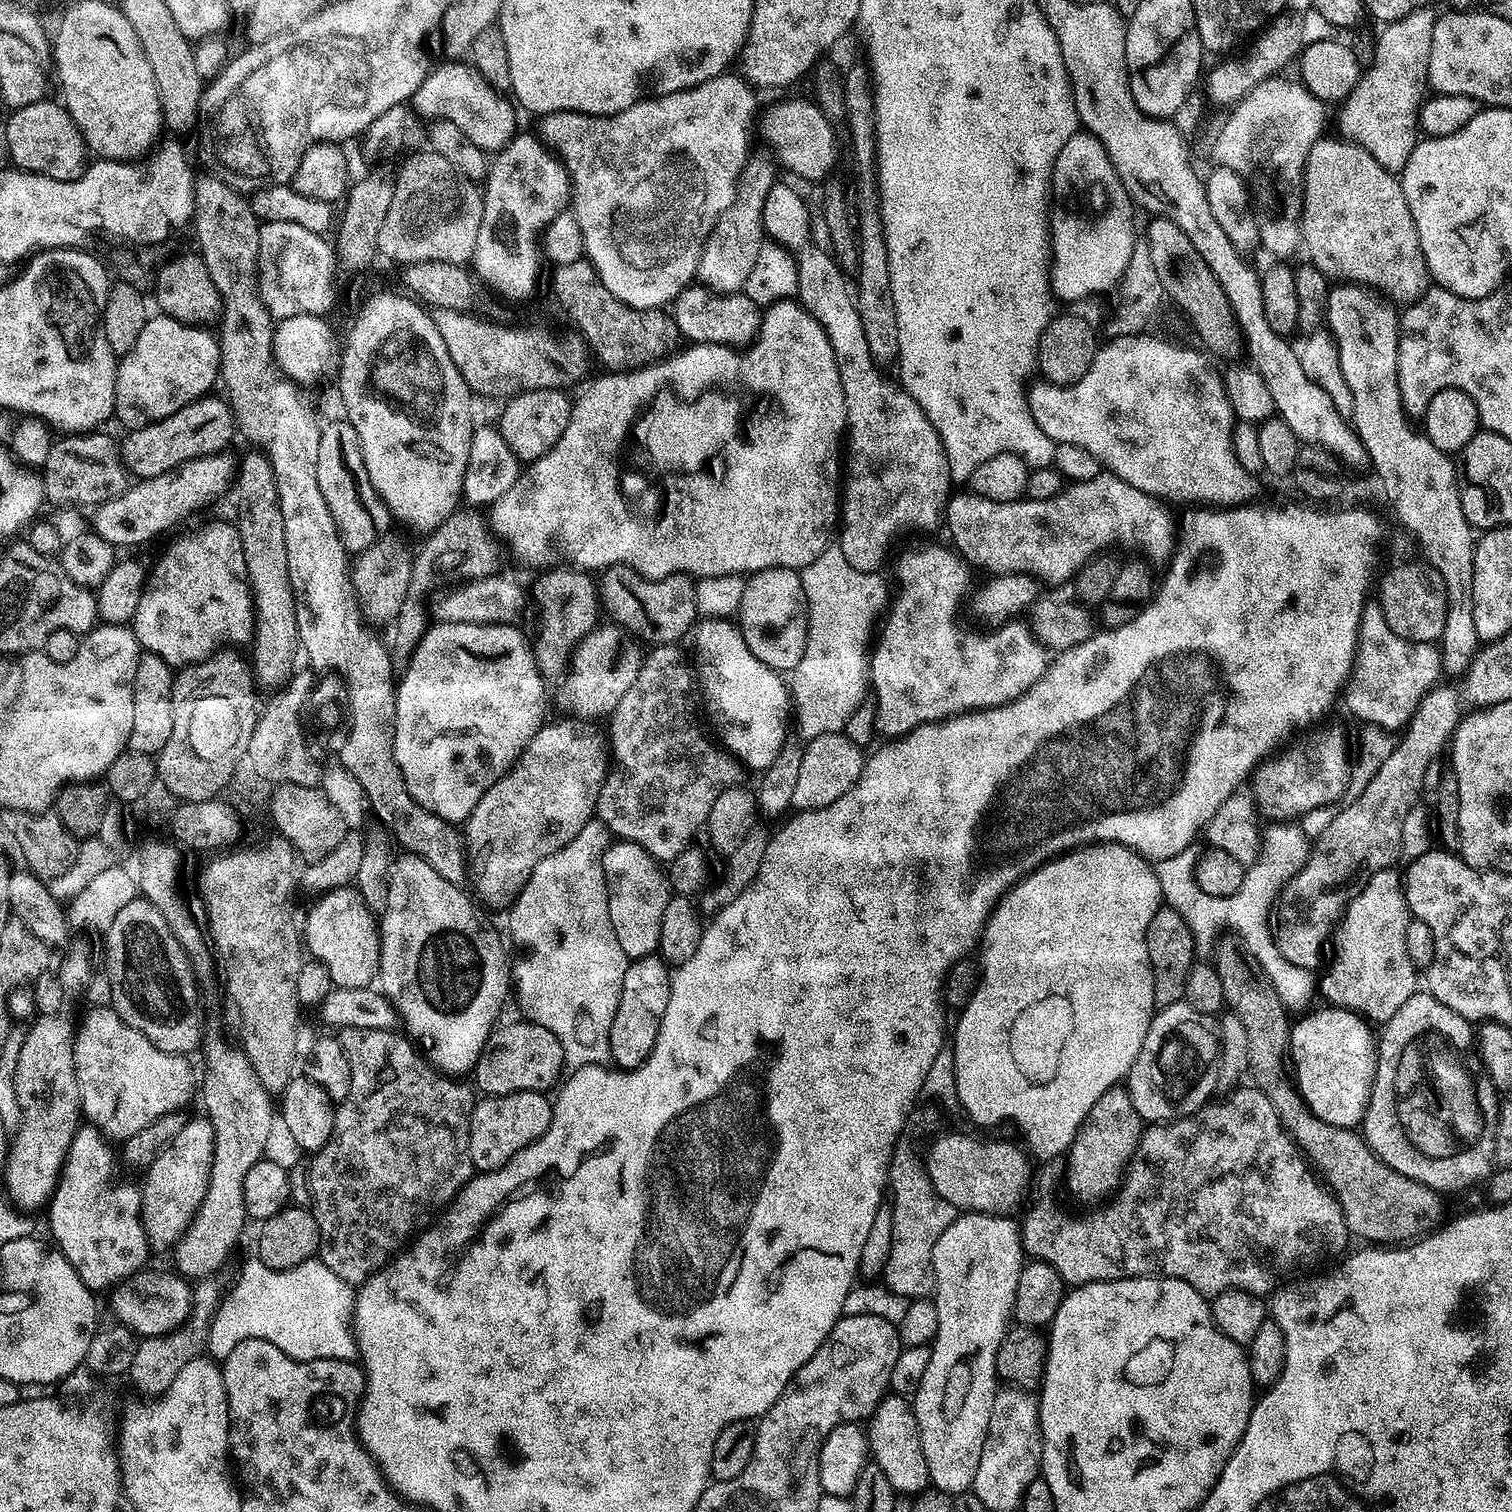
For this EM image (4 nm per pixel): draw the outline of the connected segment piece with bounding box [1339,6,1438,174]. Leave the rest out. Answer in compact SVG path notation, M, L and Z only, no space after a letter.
M1419 8L1406 14L1406 18L1398 18L1393 24L1383 25L1379 29L1381 32L1376 40L1372 65L1363 69L1354 90L1339 105L1339 135L1362 146L1362 150L1366 150L1378 166L1393 174L1403 173L1418 143L1420 105L1424 103L1430 88L1430 42L1438 15L1434 8Z

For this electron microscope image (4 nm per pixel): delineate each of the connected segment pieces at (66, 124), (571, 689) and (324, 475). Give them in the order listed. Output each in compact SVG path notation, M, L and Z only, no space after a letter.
M45 98L34 102L30 106L22 106L11 113L8 125L4 128L4 140L8 143L8 156L15 167L23 172L33 172L46 178L55 180L77 180L84 173L84 169L90 160L88 145L84 143L84 136L78 130L74 118L68 113L63 103L56 104L51 98Z
M617 624L599 625L577 644L570 658L564 704L576 718L611 717L630 686L634 684L643 665L641 645Z
M339 419L333 424L325 423L320 430L318 487L322 490L322 498L326 498L326 506L330 506L330 514L338 526L338 534L345 548L349 553L359 554L366 551L378 539L376 514L372 510L372 503L377 503L378 497L366 474L358 434L347 419Z

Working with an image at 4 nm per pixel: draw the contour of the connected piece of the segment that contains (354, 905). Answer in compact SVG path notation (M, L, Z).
M355 887L334 888L321 896L324 897L309 910L308 917L302 920L302 940L307 951L311 955L313 952L316 955L313 957L324 964L336 988L369 987L380 974L380 925L377 917L366 906L362 894Z

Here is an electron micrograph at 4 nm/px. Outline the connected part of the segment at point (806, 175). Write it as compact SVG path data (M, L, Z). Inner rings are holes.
M784 100L776 104L768 113L763 113L762 128L769 140L771 151L778 155L781 165L784 164L796 176L804 180L824 180L836 164L836 132L832 129L833 121L819 106L819 103L802 100Z

